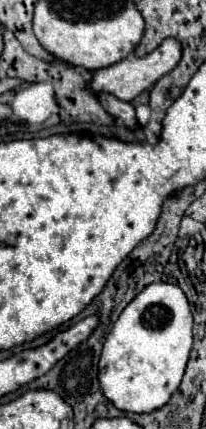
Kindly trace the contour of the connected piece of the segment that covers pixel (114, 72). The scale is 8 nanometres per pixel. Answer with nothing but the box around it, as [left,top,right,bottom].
[91,37,181,101]

